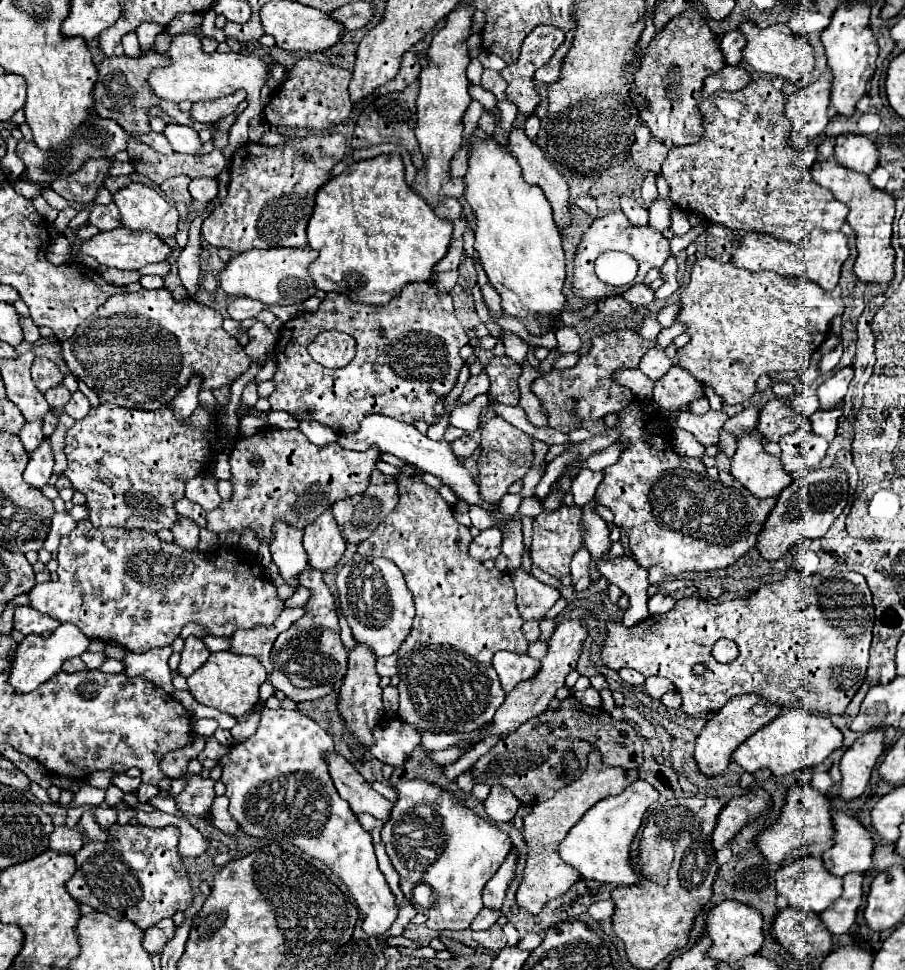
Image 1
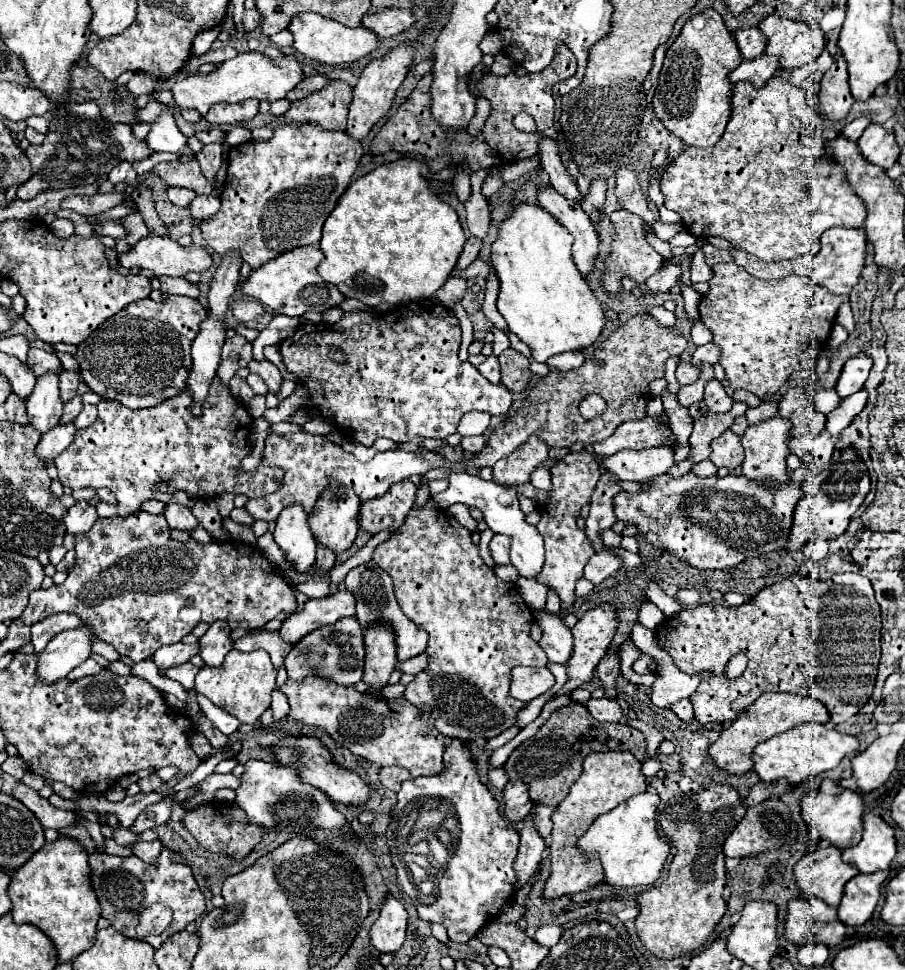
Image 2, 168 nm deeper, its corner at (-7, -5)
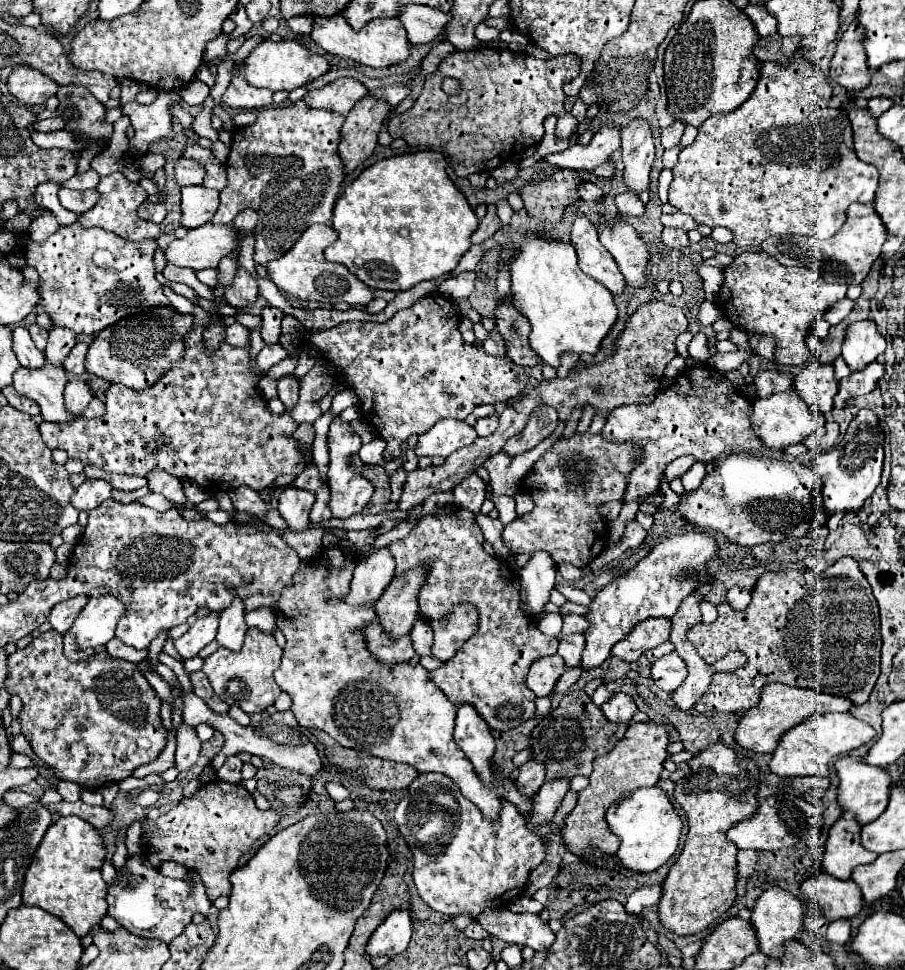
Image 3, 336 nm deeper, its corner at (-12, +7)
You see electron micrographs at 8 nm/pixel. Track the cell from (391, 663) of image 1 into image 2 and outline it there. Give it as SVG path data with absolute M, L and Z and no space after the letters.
M420 653L420 655L416 655L416 657L408 659L408 661L398 663L398 671L400 671L400 673L416 675L418 671L422 671L422 669L424 669L424 665L426 665L426 655L424 655L424 653Z

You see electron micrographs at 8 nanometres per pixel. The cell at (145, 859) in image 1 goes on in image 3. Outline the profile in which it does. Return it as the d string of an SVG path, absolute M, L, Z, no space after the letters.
M143 853L127 859L125 867L117 871L117 881L109 887L107 903L107 915L113 917L123 929L137 937L159 939L163 943L171 943L171 939L191 923L195 913L207 916L211 909L211 901L207 899L205 887L195 871L189 871L189 879L169 879L153 869Z

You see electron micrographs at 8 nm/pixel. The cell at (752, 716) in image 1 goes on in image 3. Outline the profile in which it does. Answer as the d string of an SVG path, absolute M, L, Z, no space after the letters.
M769 683L763 693L761 701L757 707L749 709L743 719L739 721L739 727L735 731L737 743L747 749L747 751L757 751L757 753L773 753L777 743L781 741L783 733L787 733L791 727L799 725L801 721L815 717L815 715L825 715L825 713L847 713L851 709L851 701L845 697L833 697L833 695L823 695L813 689L797 689L781 683Z

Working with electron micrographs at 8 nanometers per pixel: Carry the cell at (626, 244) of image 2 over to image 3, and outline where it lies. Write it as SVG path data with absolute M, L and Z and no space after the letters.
M627 191L627 193L621 193L615 197L615 205L617 209L623 213L623 215L635 215L635 217L641 217L645 213L645 205L641 203L641 199Z

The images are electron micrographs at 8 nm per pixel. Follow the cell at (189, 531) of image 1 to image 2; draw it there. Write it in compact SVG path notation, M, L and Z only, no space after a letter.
M170 503L166 507L164 517L172 529L180 529L180 531L188 531L188 533L192 533L200 525L188 507L176 505L176 503Z

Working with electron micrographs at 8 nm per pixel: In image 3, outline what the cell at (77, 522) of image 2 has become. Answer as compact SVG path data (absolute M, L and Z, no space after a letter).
M87 479L85 483L81 483L75 489L75 495L71 497L73 507L77 507L79 511L91 511L95 507L101 505L101 501L111 497L113 487L103 481L103 479Z

